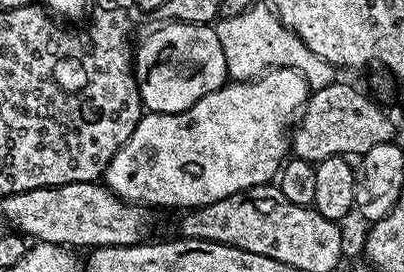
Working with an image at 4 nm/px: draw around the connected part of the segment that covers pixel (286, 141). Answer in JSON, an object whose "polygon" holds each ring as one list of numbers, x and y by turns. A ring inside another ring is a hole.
{"polygon":[[271,68,256,80,239,80,227,82,219,90,199,98,195,106,191,106,182,112,150,112,146,111,142,115,141,121,131,130,131,138,127,138,125,145,111,158,111,162,105,168,103,183,110,188,116,196,124,200,131,201,132,204,144,204,159,208,181,208,180,210,192,210,202,208,205,204,219,202,219,198,227,198,239,190,247,190,251,186,270,183,280,173,287,157,291,152,291,129,295,124,295,117,304,108,306,100,309,99,311,89,308,82,303,78,301,72,294,68]]}

